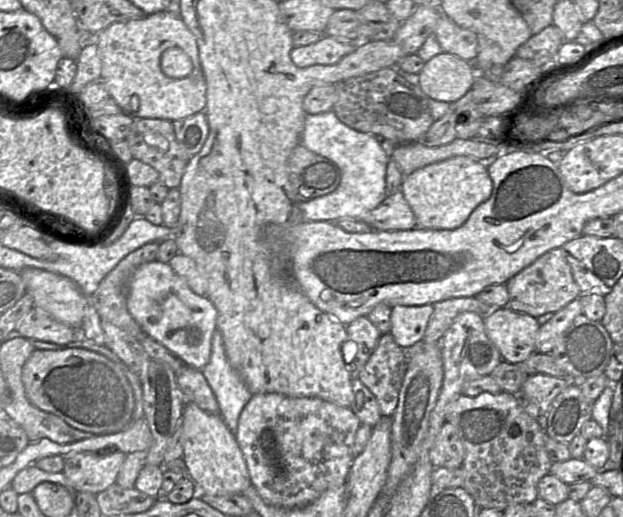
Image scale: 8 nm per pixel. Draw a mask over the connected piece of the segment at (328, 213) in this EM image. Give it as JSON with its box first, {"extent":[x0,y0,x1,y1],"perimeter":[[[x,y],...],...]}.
{"extent":[299,111,390,222],"perimeter":[[[334,111],[306,114],[301,144],[308,150],[332,160],[340,169],[340,183],[329,194],[299,202],[304,221],[337,222],[340,218],[364,219],[386,197],[385,175],[390,159],[375,139],[376,134],[356,131],[342,123]]]}

